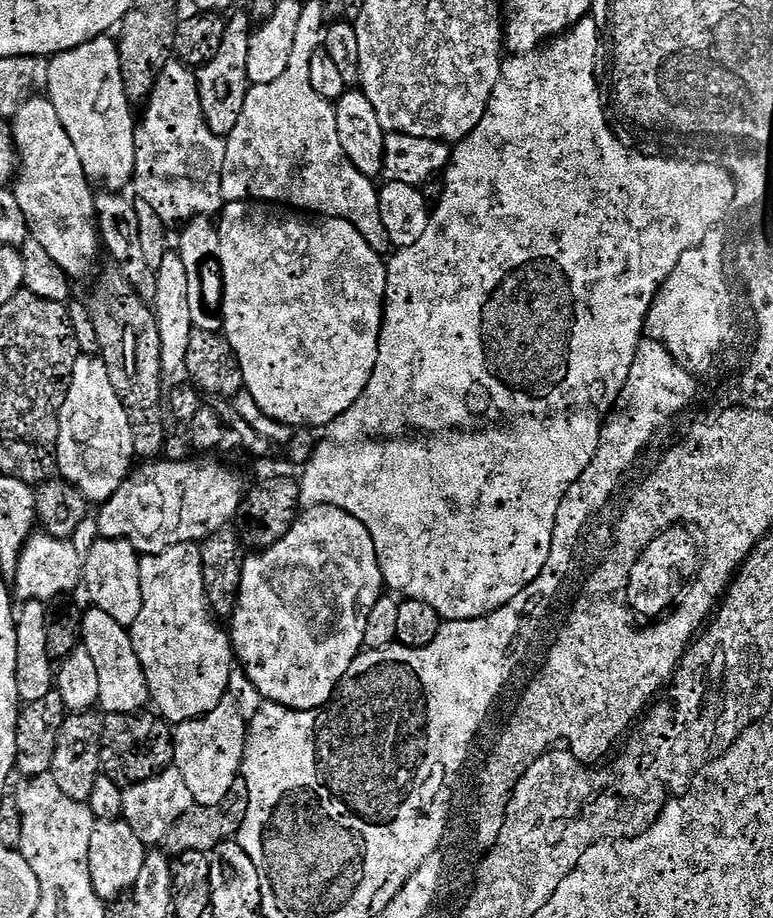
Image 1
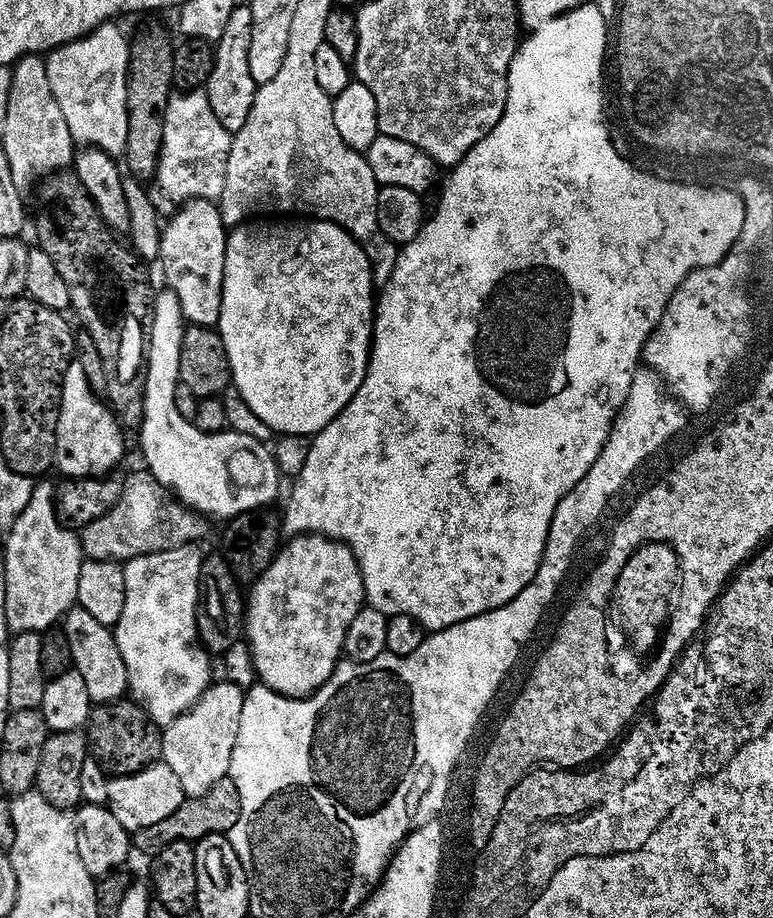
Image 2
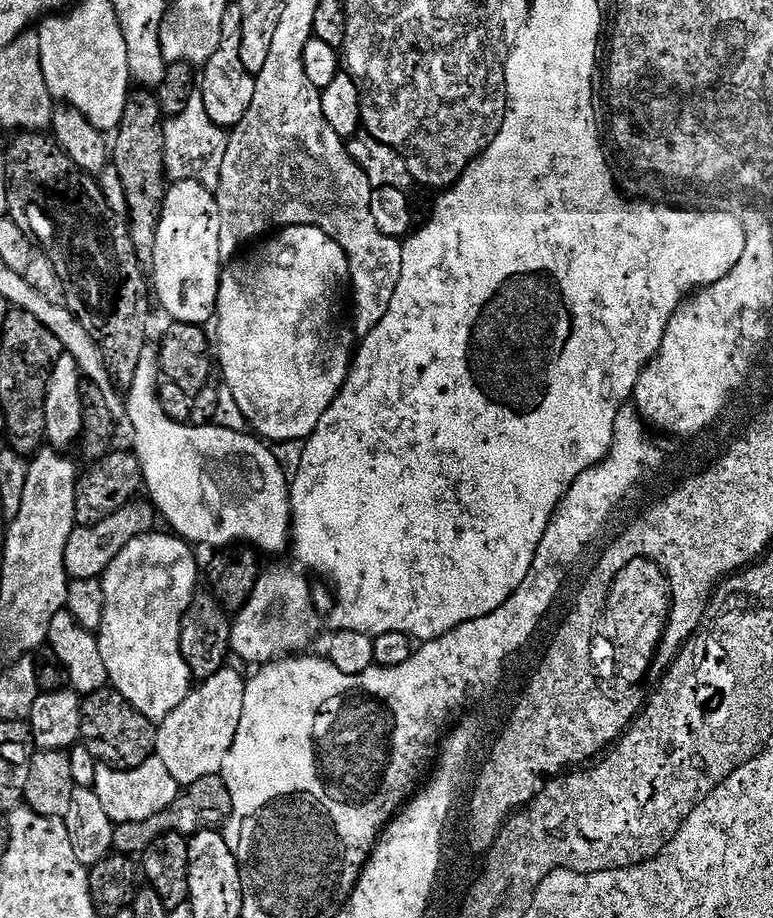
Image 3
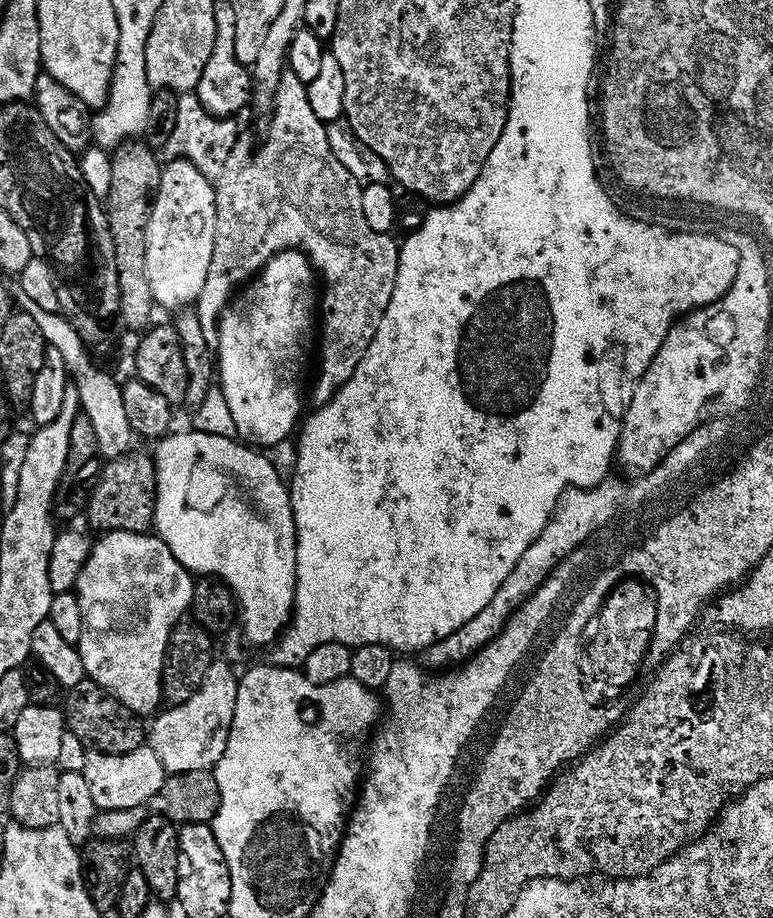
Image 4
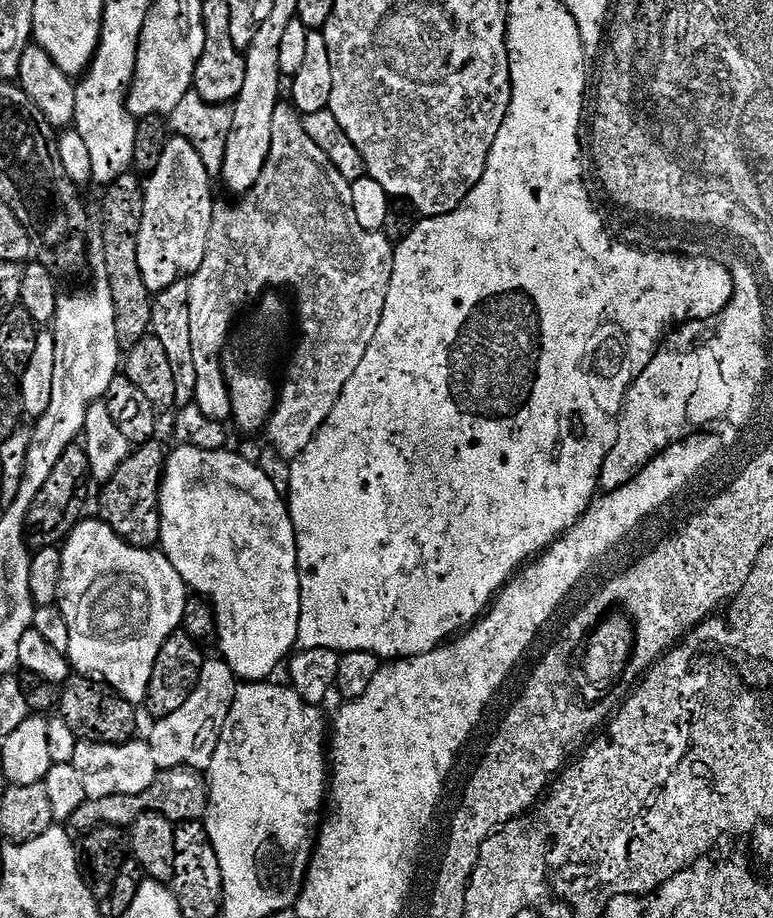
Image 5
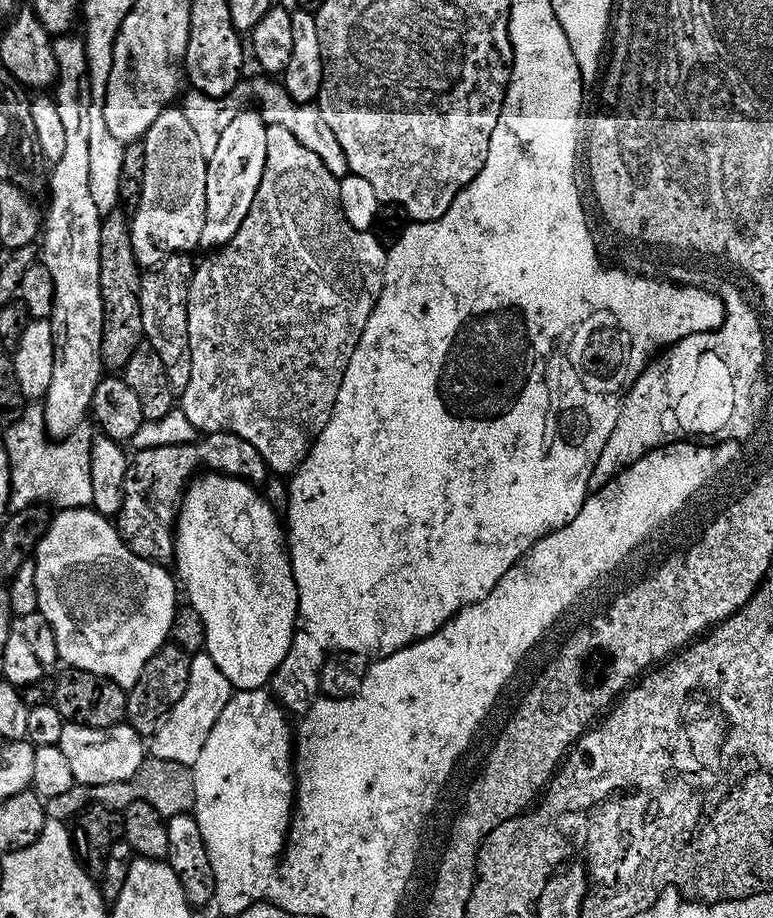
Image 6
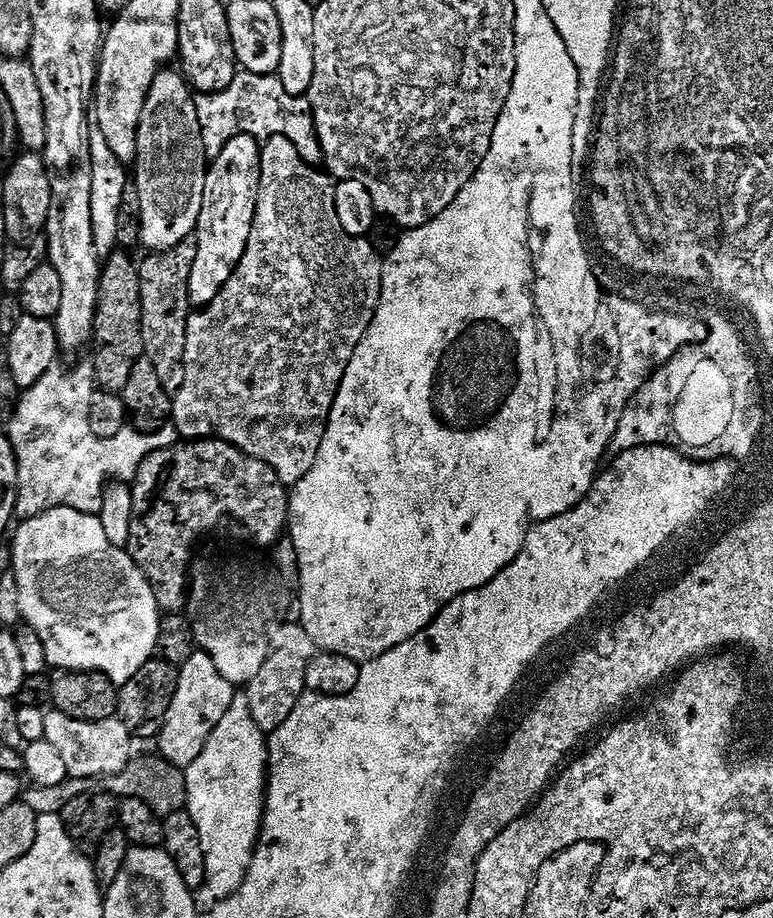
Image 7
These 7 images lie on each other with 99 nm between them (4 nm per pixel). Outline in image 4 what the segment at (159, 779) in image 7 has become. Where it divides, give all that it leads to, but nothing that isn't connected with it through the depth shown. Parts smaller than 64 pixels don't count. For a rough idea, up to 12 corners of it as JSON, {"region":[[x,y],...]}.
{"region":[[212,772],[165,779],[146,807],[100,812],[97,840],[128,842],[151,816],[211,824]]}

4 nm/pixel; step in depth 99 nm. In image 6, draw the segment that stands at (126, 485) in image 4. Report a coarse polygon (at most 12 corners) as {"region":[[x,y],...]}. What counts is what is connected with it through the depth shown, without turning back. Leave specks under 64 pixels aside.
{"region":[[233,432],[137,451],[118,531],[155,564],[176,554],[184,493],[203,464],[270,476]]}

